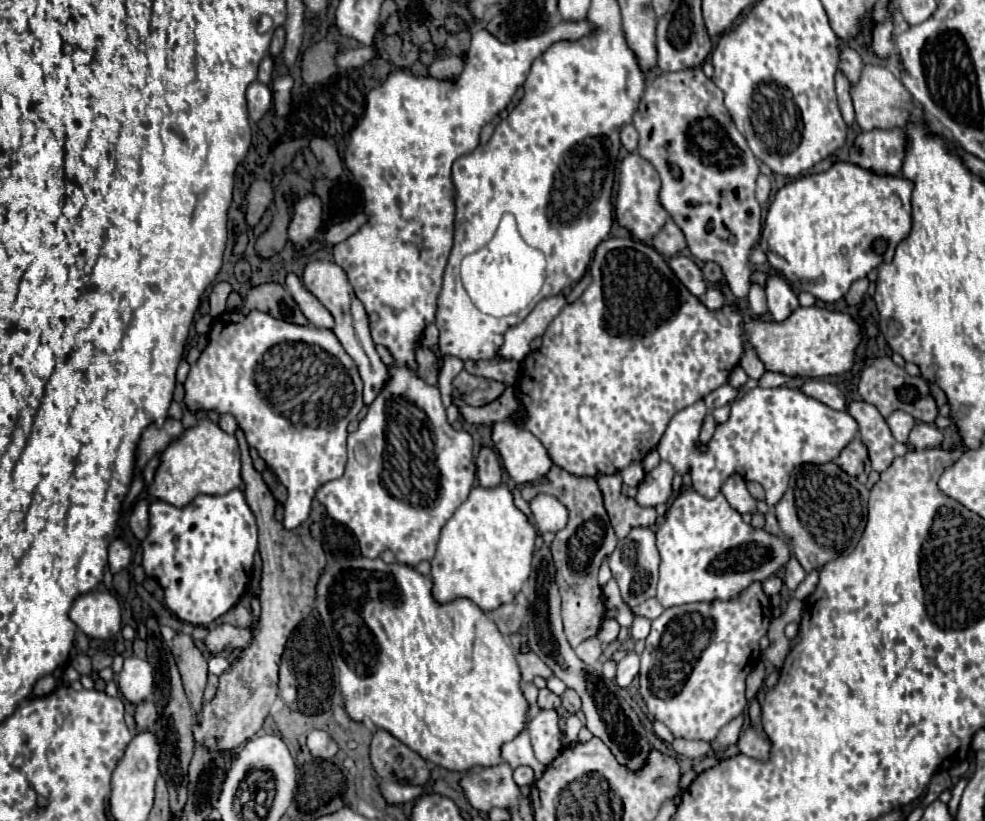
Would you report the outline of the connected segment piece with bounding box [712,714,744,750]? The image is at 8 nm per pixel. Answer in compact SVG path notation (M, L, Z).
M744 714L736 716L734 720L730 720L730 722L720 730L720 734L716 736L716 740L712 742L712 748L718 750L718 748L722 748L722 746L732 746L732 744L736 744L742 726L744 726Z

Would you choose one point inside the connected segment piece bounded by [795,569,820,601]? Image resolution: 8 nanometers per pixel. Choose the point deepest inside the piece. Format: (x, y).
(805, 588)

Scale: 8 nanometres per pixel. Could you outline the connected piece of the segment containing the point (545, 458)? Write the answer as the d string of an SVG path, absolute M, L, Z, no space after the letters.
M496 422L492 440L502 454L506 472L518 484L540 480L554 464L542 442L526 428L512 422Z

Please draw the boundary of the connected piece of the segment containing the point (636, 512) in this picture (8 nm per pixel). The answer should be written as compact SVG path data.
M620 474L598 476L598 486L604 496L604 506L610 516L610 522L616 530L618 538L626 538L634 526L654 526L656 510L654 508L640 508L634 498L628 498L620 492L622 480Z

